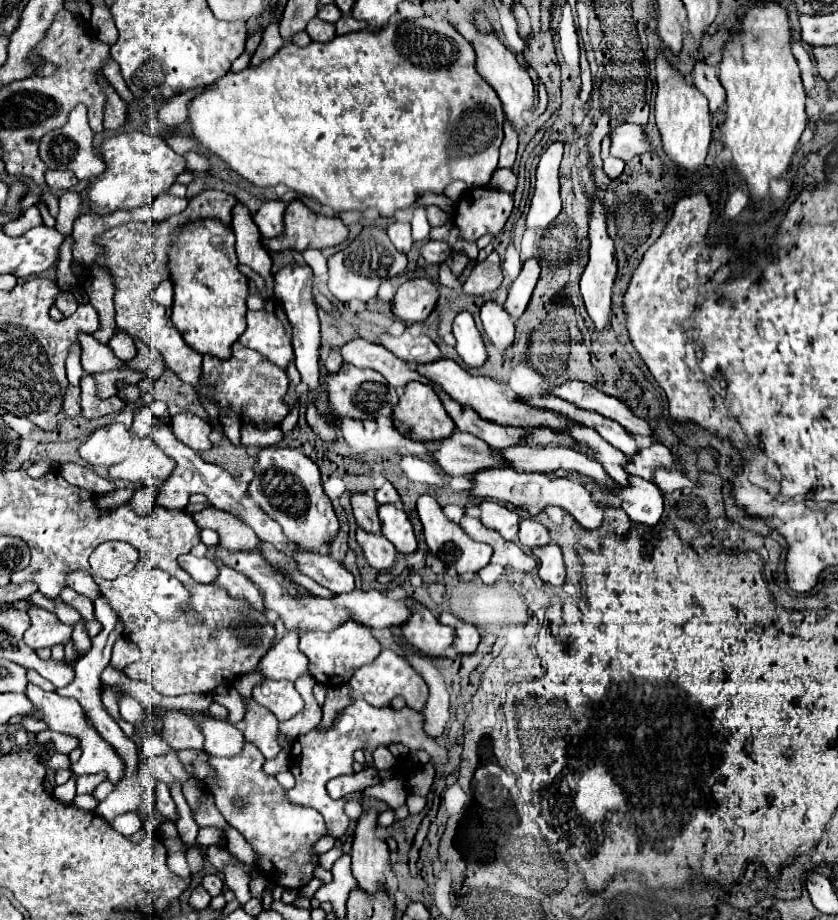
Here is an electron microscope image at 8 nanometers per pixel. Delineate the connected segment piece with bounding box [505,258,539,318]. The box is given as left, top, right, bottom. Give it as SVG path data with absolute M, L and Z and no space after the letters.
M531 258L531 260L527 260L527 262L523 264L521 274L519 274L517 280L511 284L509 296L507 296L507 300L505 300L505 310L507 310L513 318L519 318L519 316L525 312L537 280L539 280L539 262L537 262L535 258Z

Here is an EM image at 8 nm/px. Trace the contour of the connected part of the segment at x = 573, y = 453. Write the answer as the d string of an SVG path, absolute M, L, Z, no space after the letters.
M515 446L501 450L501 454L511 462L513 468L525 472L553 472L553 470L575 470L591 476L601 486L613 486L613 478L605 474L599 462L583 456L577 450L563 446Z

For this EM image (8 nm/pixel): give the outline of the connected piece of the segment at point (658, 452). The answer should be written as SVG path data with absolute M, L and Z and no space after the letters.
M655 442L655 444L647 446L647 448L639 448L639 452L633 454L633 458L629 458L627 472L635 474L635 476L641 476L641 478L647 478L647 480L653 480L655 468L659 468L659 466L675 466L675 468L679 468L679 462L669 452L669 448Z

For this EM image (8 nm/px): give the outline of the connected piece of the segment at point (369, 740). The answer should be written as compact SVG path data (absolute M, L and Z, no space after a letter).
M355 700L351 706L347 706L345 710L341 710L337 714L337 720L333 722L333 726L313 728L311 732L295 738L295 742L291 746L291 774L295 776L297 784L295 784L295 788L291 788L287 792L289 800L299 806L315 808L325 818L329 834L341 838L349 826L349 818L343 812L343 804L347 800L359 798L361 792L333 800L333 798L329 798L325 784L331 778L337 778L343 774L353 774L353 754L357 750L375 750L379 746L389 746L391 742L401 742L401 744L409 746L409 750L413 750L413 752L425 750L431 754L433 760L447 762L447 748L439 740L435 740L423 732L423 714L413 712L411 708L403 708L403 710L393 710L389 706L375 708L375 706L367 704L365 700Z

